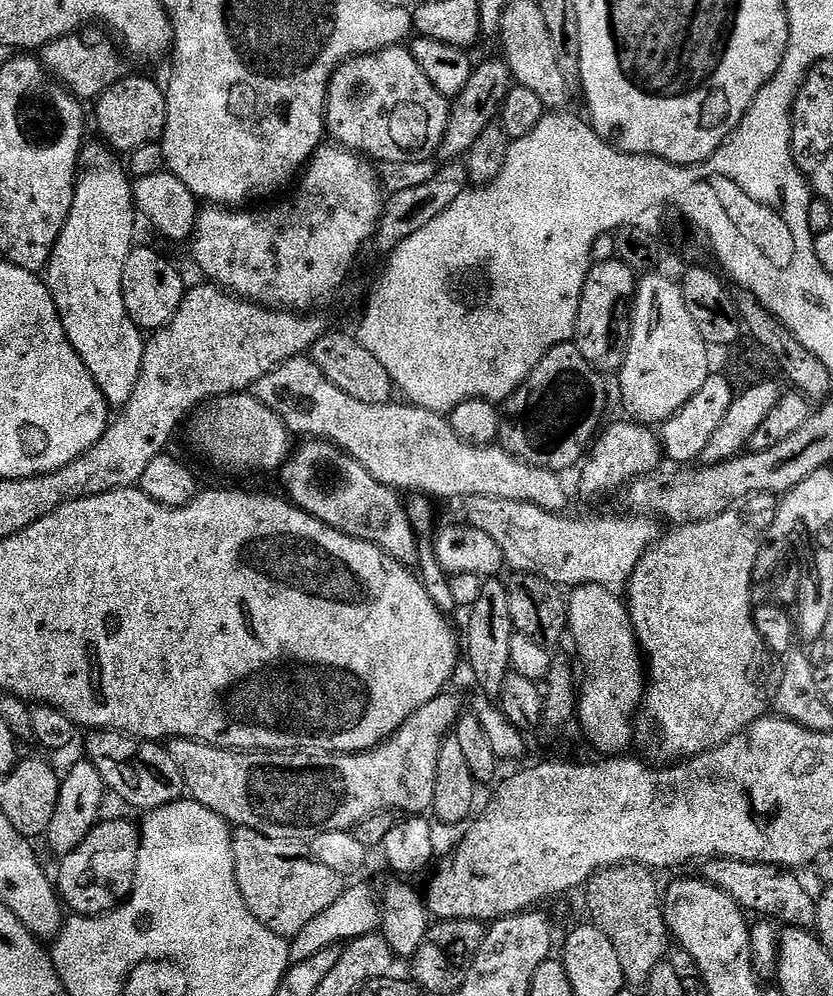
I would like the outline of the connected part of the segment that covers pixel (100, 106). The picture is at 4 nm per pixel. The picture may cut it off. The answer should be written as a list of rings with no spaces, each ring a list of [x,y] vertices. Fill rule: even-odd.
[[[132,76],[129,80],[117,79],[115,84],[99,96],[94,107],[96,124],[105,136],[103,139],[107,147],[117,153],[130,154],[138,146],[157,143],[164,135],[168,121],[168,97],[161,85],[159,88],[154,81],[144,76]]]

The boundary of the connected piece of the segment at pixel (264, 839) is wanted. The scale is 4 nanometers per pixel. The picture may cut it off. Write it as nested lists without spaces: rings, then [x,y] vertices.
[[[237,827],[232,832],[232,853],[238,890],[254,918],[258,918],[258,922],[262,922],[274,934],[285,938],[296,936],[298,930],[302,930],[306,922],[318,918],[318,914],[322,914],[326,906],[334,906],[346,887],[345,877],[334,874],[330,866],[322,866],[317,860],[313,860],[309,852],[309,845],[299,839],[270,838],[252,828]]]

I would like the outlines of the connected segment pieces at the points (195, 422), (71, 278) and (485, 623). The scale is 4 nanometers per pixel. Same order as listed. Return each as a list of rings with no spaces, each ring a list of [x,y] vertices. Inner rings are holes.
[[[238,391],[209,398],[187,417],[187,424],[188,440],[192,443],[193,450],[224,472],[252,472],[255,468],[275,469],[285,463],[290,455],[289,425],[283,416],[266,407],[254,394]]]
[[[103,143],[90,144],[82,152],[82,171],[76,182],[74,202],[64,229],[52,247],[52,257],[46,269],[46,283],[73,350],[82,358],[86,370],[90,370],[109,405],[119,410],[127,404],[130,394],[134,392],[146,343],[145,333],[126,310],[122,290],[122,274],[134,247],[132,239],[136,236],[138,209],[132,198],[133,181],[125,165],[121,161],[120,165],[115,160],[117,157]]]
[[[497,577],[485,579],[478,591],[468,620],[468,634],[464,637],[466,660],[470,662],[481,697],[497,703],[501,698],[502,683],[511,669],[511,640],[515,636],[513,615],[507,585]]]

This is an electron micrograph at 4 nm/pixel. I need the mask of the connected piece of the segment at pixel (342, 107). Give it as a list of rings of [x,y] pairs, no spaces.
[[[389,46],[381,48],[375,54],[355,54],[348,57],[339,68],[332,74],[332,81],[328,83],[328,99],[326,101],[326,128],[330,133],[331,139],[335,143],[350,148],[354,152],[361,154],[369,154],[378,156],[381,161],[401,161],[409,158],[420,158],[425,155],[424,147],[429,144],[432,150],[439,149],[440,143],[444,141],[444,131],[448,125],[448,114],[450,111],[450,104],[445,97],[441,96],[440,91],[433,90],[428,94],[428,88],[432,83],[430,78],[426,78],[426,74],[420,69],[418,61],[412,56],[411,51],[404,46]]]

